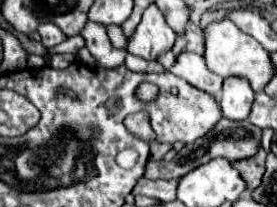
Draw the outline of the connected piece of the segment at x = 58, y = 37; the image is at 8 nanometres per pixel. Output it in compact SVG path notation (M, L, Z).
M51 22L41 24L41 26L37 28L37 32L41 34L41 44L43 44L45 48L57 46L57 44L61 44L63 40L67 40L67 36L65 36L55 24L51 24Z

